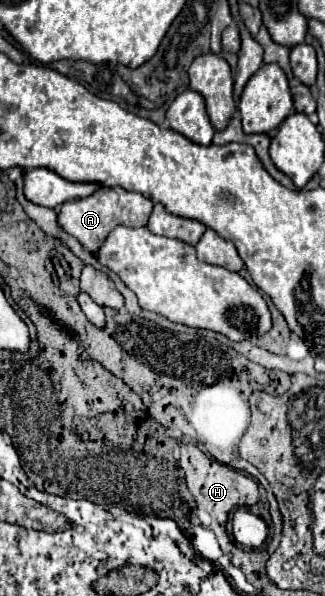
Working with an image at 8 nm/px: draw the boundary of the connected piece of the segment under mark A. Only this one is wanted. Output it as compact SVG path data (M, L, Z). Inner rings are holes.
M103 186L87 198L63 204L57 216L59 216L59 224L69 234L73 234L89 252L95 254L115 226L145 226L151 216L151 208L153 208L153 200L149 196L143 196L141 192L129 192L119 186L115 188Z

